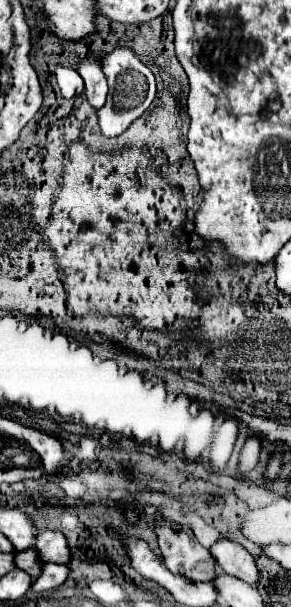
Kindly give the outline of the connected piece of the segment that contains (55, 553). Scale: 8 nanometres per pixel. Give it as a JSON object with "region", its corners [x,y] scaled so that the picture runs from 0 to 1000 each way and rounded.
{"region":[[[148,873],[148,876],[134,876],[120,906],[134,909],[148,926],[237,929],[244,919],[251,919],[237,893],[203,873]]]}

